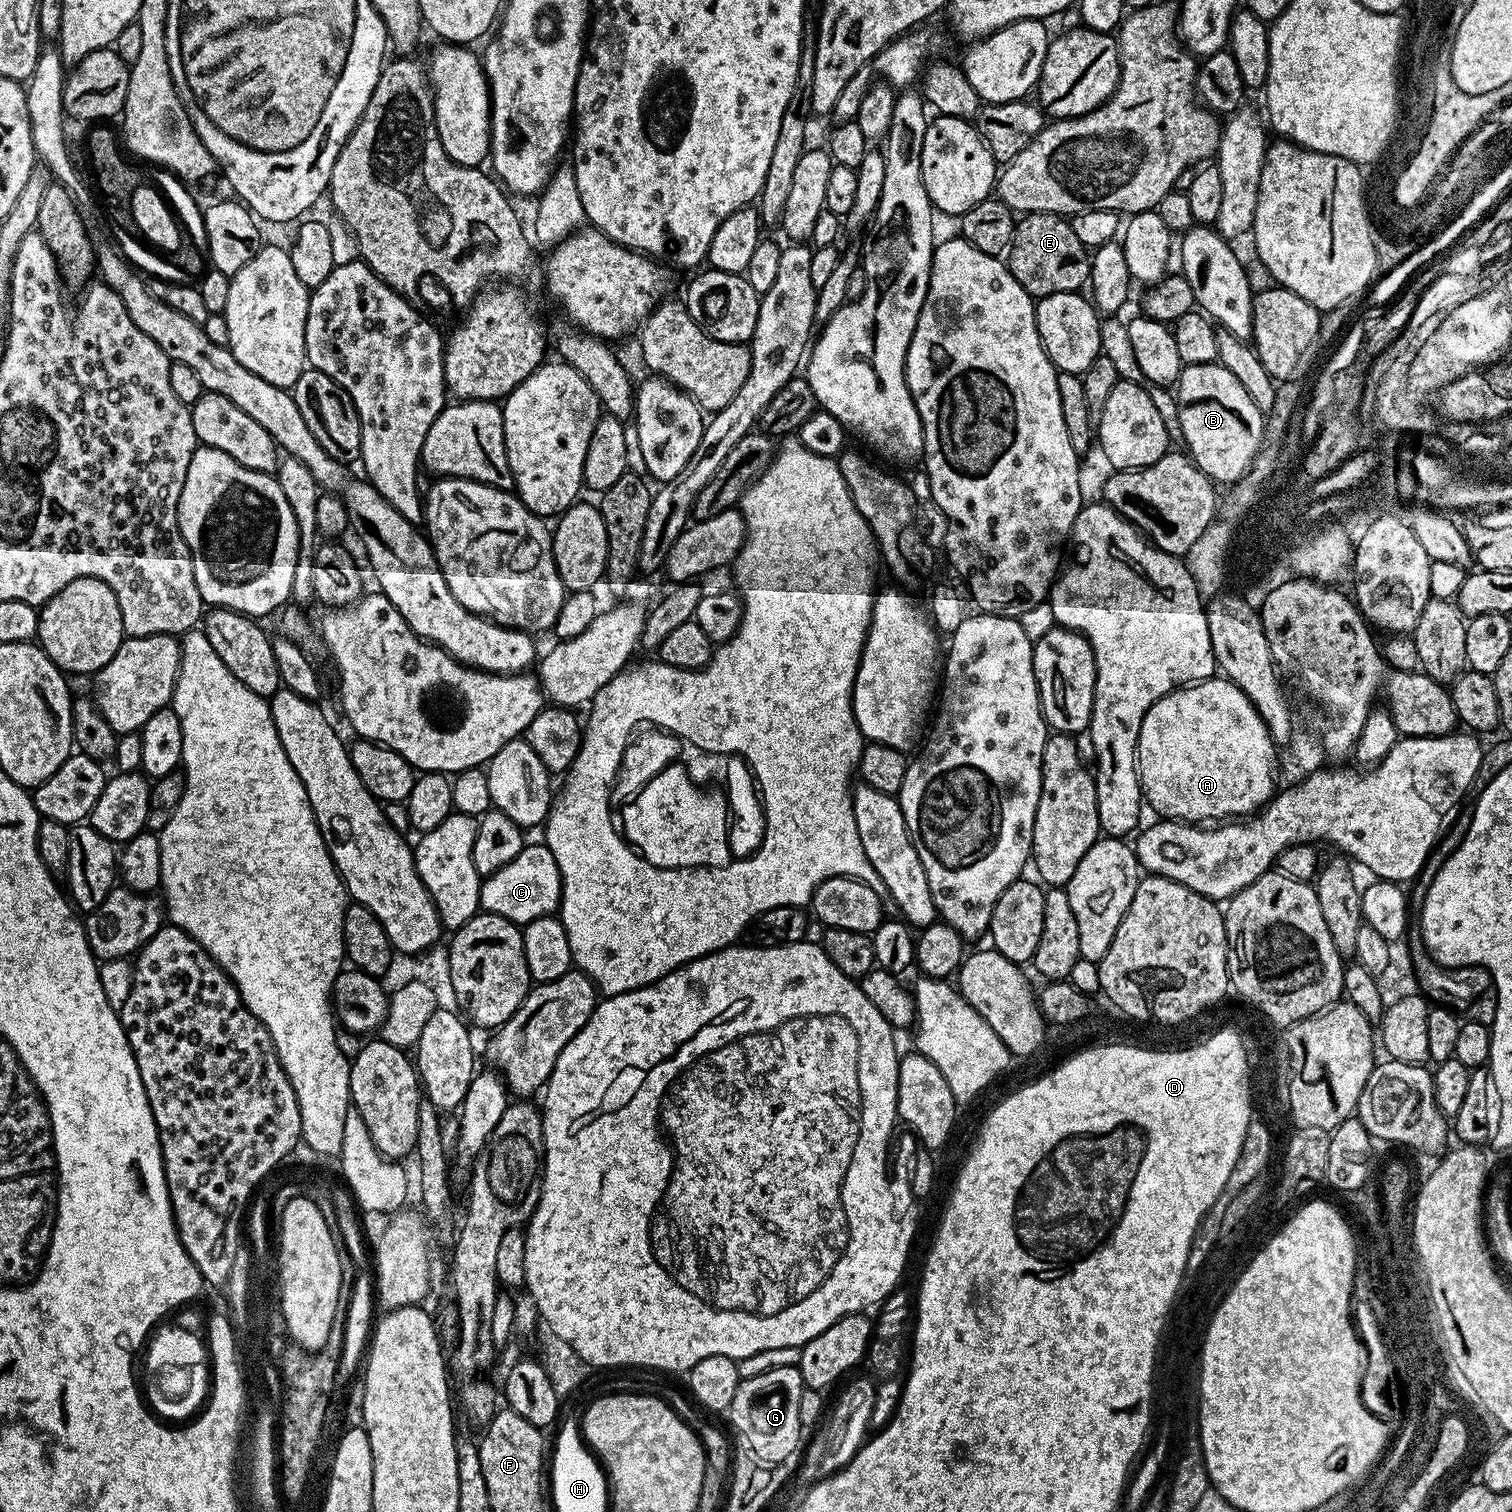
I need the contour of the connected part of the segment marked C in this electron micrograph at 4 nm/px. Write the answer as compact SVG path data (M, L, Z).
M543 842L525 843L524 848L502 870L483 877L480 885L480 907L485 912L493 912L513 924L526 925L539 916L553 915L560 906L560 871L554 854L550 854Z

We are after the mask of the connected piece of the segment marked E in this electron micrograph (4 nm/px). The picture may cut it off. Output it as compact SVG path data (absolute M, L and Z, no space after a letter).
M1029 212L1017 219L1006 263L1019 285L1036 300L1050 294L1081 291L1092 275L1089 249L1078 242L1071 223L1053 212Z

